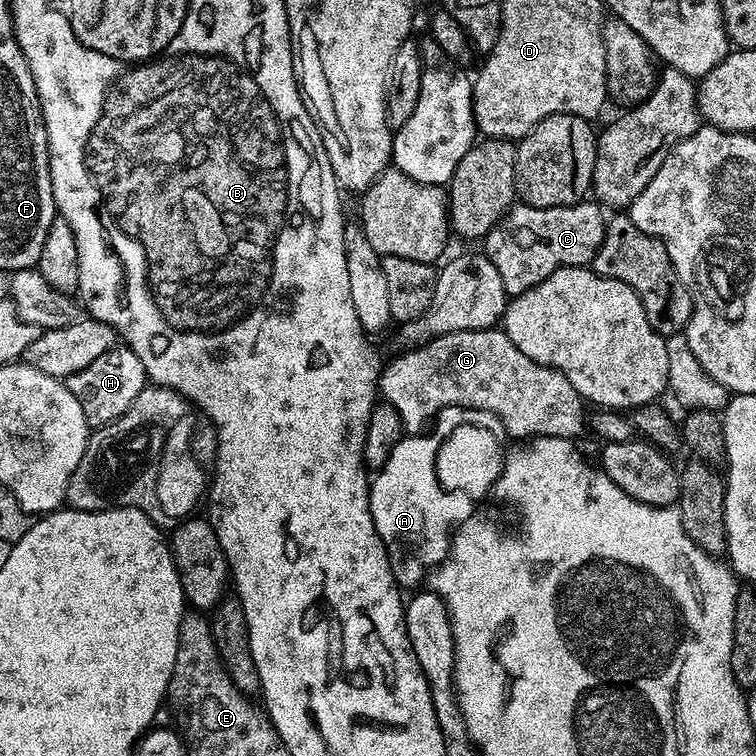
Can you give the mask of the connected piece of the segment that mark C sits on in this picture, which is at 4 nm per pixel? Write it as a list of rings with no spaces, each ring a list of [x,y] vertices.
[[[521,202],[513,203],[504,216],[482,238],[483,255],[494,262],[509,297],[550,278],[559,268],[591,265],[604,237],[605,213],[596,202],[581,202],[550,209],[536,209]]]

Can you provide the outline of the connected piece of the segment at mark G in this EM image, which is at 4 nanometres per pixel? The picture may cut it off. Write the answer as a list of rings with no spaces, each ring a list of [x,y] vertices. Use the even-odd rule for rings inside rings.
[[[495,327],[482,330],[462,330],[454,334],[442,334],[430,342],[420,344],[399,353],[392,361],[385,363],[380,369],[379,395],[383,403],[394,406],[398,410],[398,418],[402,422],[404,432],[420,434],[424,428],[435,421],[436,415],[444,408],[479,408],[482,412],[494,414],[504,424],[504,431],[509,437],[535,438],[538,436],[576,435],[586,428],[586,404],[580,399],[574,386],[562,374],[553,368],[534,362],[534,358],[526,358],[514,342],[502,330]]]

